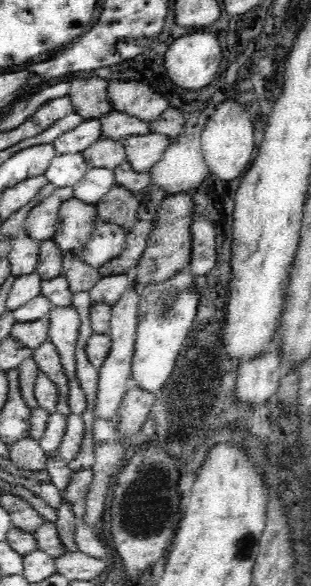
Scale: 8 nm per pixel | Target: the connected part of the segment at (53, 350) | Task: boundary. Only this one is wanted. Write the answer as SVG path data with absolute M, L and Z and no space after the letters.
M51 338L47 339L41 347L33 350L33 358L41 372L47 372L47 375L59 386L59 394L61 401L57 405L59 413L63 415L71 415L71 404L69 404L69 378L67 378L67 370L63 366L61 360L61 352L57 349L57 344L53 343Z

